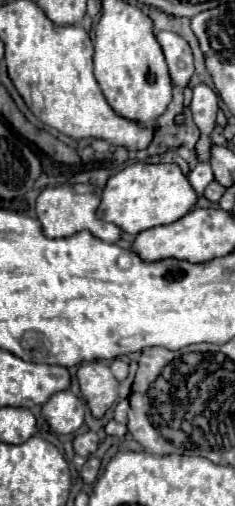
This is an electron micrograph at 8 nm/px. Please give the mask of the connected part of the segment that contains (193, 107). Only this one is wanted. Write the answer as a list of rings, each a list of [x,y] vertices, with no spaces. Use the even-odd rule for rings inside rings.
[[[198,84],[194,88],[194,96],[192,96],[192,102],[190,102],[190,112],[192,112],[192,118],[194,118],[196,126],[202,132],[202,136],[196,144],[196,150],[198,150],[198,160],[204,162],[204,160],[208,160],[208,150],[212,146],[210,132],[216,124],[216,112],[218,112],[216,92],[206,84]]]

